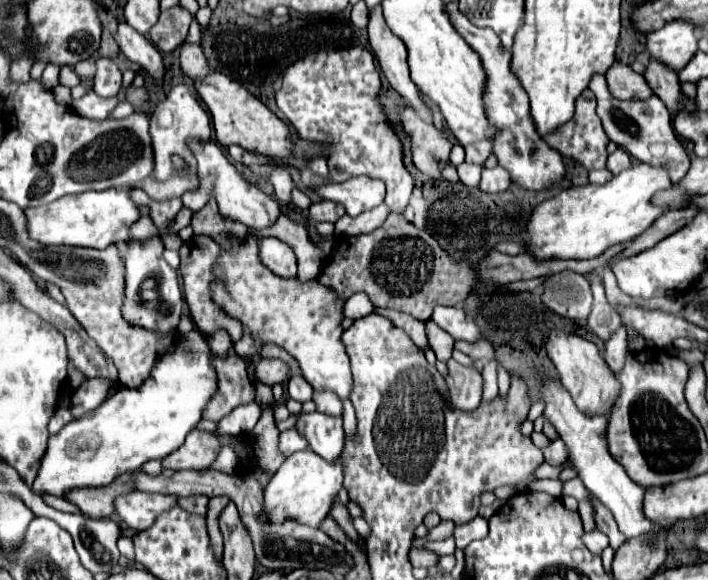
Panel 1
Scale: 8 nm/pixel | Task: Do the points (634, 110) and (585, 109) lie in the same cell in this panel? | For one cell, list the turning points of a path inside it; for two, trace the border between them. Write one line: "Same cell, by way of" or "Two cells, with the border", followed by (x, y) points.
Two cells, with the border (588, 88), (594, 90), (595, 97), (597, 98), (597, 115), (601, 118), (605, 133), (610, 140)

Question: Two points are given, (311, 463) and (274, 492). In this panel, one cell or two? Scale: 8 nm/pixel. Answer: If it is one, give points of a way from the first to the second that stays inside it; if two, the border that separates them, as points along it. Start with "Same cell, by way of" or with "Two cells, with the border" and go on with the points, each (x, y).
Same cell, by way of (291, 473)

